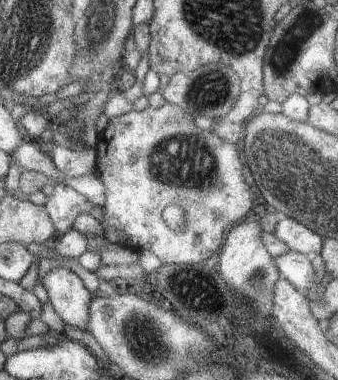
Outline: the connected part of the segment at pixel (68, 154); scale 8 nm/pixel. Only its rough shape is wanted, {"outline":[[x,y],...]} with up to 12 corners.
{"outline":[[51,144],[51,160],[65,176],[96,174],[96,148]]}

